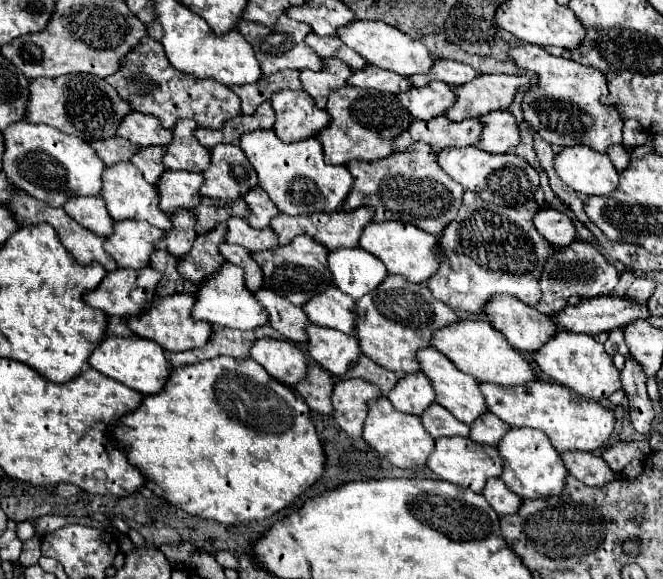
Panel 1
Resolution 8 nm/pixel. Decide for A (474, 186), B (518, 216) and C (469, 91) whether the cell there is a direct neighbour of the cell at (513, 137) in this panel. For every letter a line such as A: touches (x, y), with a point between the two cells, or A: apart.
A: touches (492, 153)
B: apart
C: touches (493, 111)

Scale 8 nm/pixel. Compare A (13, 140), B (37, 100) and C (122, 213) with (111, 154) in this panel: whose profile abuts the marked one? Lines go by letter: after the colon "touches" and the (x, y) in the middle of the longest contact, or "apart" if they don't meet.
A: touches (97, 155)
B: touches (102, 138)
C: touches (118, 163)

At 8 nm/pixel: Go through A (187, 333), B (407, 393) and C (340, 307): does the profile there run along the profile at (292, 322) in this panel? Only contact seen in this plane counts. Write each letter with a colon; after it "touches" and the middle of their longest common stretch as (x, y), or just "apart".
A: apart
B: apart
C: touches (305, 314)

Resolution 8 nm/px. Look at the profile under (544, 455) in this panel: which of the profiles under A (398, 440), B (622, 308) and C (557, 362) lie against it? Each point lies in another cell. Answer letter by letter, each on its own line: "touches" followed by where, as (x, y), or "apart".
A: apart
B: apart
C: apart

